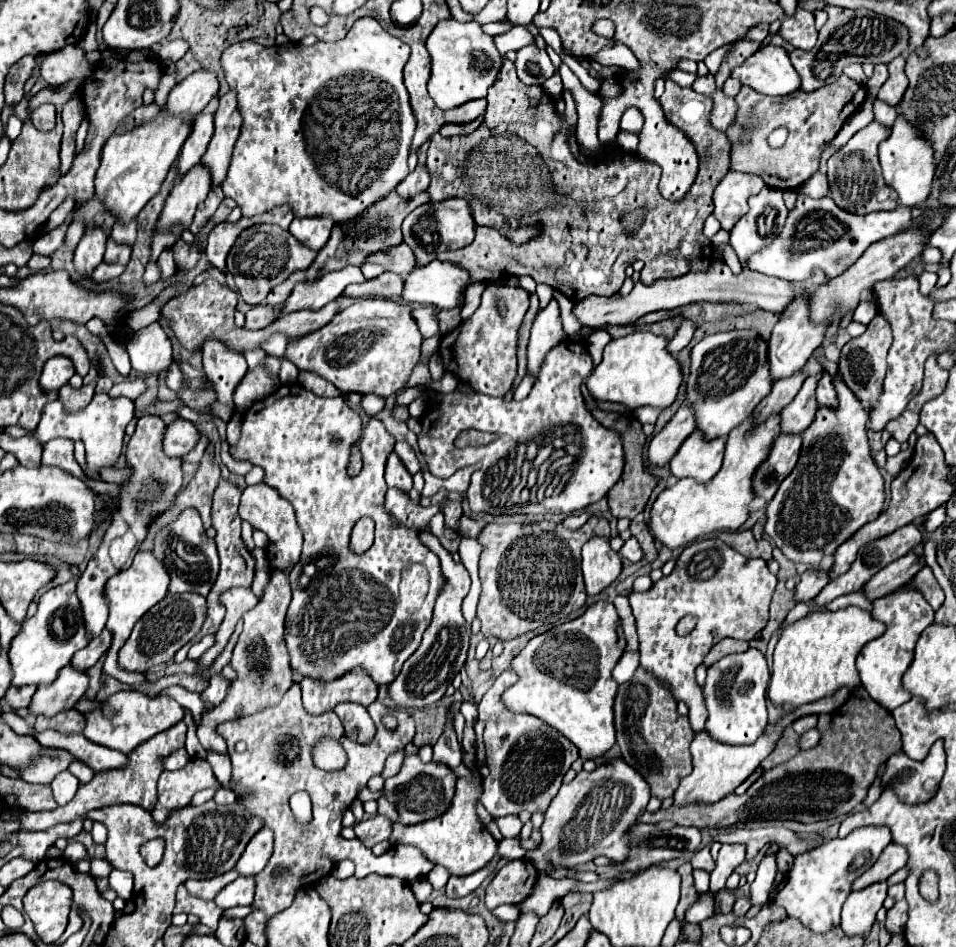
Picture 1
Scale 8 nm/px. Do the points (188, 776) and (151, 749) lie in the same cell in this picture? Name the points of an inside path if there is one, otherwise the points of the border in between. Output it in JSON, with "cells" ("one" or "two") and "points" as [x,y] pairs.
{"cells":"two","points":[[151,813],[154,811],[154,808],[156,807],[158,801],[158,780],[165,771]]}

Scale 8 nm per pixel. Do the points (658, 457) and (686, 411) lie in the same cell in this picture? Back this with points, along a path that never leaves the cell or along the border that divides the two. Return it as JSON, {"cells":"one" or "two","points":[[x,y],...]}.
{"cells":"one","points":[[660,443]]}

